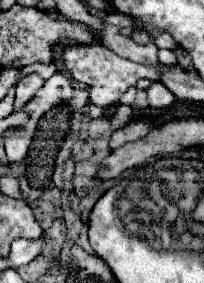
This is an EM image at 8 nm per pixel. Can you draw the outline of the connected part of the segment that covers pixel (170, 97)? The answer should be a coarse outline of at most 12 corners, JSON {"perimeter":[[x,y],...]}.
{"perimeter":[[152,82],[148,102],[152,108],[170,106],[174,94],[162,82]]}

